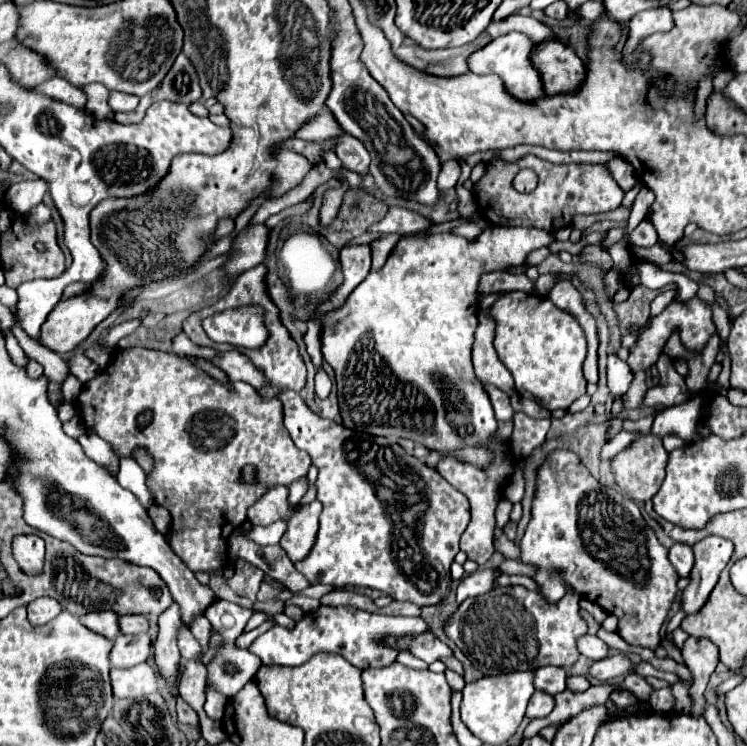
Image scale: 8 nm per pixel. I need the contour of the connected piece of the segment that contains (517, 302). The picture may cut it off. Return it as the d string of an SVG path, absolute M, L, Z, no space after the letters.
M508 292L490 310L496 320L494 348L522 396L534 398L548 410L568 410L576 398L586 394L586 380L582 376L586 334L574 316L554 308L550 300L526 292Z

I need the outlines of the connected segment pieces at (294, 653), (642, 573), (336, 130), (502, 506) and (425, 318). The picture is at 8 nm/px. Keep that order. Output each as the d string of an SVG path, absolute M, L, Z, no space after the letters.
M320 606L316 612L304 614L304 618L298 620L294 628L284 628L274 624L266 634L260 634L250 644L248 650L256 654L262 660L262 664L276 664L276 666L300 666L318 652L336 650L352 666L366 670L366 668L390 666L396 660L400 650L398 646L386 644L388 638L400 640L400 636L420 636L422 632L430 632L430 626L422 618L380 616L348 606Z
M554 450L538 470L532 520L524 538L520 540L520 562L536 566L532 580L538 586L538 594L546 596L550 604L562 598L562 582L570 582L582 594L582 598L596 602L604 608L604 612L618 618L616 634L622 640L628 644L646 646L650 650L656 650L660 644L658 632L668 614L668 608L678 594L678 574L668 562L668 550L658 542L654 530L644 522L638 506L630 498L624 498L620 492L598 484L598 480L594 480L590 472L586 472L586 468L580 464L574 452Z
M324 108L314 120L310 120L308 124L304 124L300 128L298 134L294 134L294 138L302 138L302 140L314 140L314 142L322 142L326 138L332 136L340 136L342 130L336 124L334 116L330 116L332 112L328 112L328 108Z
M502 498L502 500L498 502L498 508L496 508L496 524L498 524L498 528L504 528L504 524L508 522L510 508L512 508L512 502L510 502L510 500Z
M488 226L476 240L448 232L400 240L384 268L370 272L346 304L336 310L338 322L334 324L334 334L322 334L322 354L336 374L342 424L374 436L410 438L432 450L454 452L462 446L484 442L496 430L496 420L488 392L476 378L470 360L474 330L478 326L478 278L482 272L522 264L532 251L547 247L553 240L552 233L545 230L504 226Z

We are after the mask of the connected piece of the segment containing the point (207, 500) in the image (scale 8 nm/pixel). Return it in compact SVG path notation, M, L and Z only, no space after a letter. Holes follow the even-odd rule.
M132 346L116 350L112 364L82 384L78 394L78 410L86 430L112 444L118 458L132 458L136 450L146 450L152 456L154 466L146 476L146 486L154 502L168 508L172 516L168 544L192 572L224 568L230 534L240 526L240 520L230 520L232 510L242 510L244 522L248 508L258 502L268 488L290 486L304 478L310 468L310 456L294 446L284 428L280 400L260 400L256 390L246 382L234 382L234 388L236 390L230 392L186 358ZM244 466L256 468L254 482L241 480Z

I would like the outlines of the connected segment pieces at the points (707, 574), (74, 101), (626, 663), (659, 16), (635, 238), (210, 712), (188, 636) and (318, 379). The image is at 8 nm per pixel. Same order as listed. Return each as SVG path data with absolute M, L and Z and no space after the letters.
M706 536L694 546L694 568L690 572L690 584L682 590L680 610L690 616L700 612L706 604L712 588L718 582L720 570L730 560L730 540L720 536Z
M50 78L48 82L38 84L30 92L42 94L42 96L48 96L48 98L54 98L58 102L66 102L66 104L76 106L76 108L82 108L84 106L84 92L80 92L80 88L64 82L62 78Z
M616 654L616 656L608 656L604 660L598 660L590 666L590 676L600 680L600 682L606 682L614 676L620 676L624 672L630 672L632 670L632 664L630 660L624 656L624 654Z
M650 8L650 10L642 10L636 16L632 16L628 22L630 34L628 34L628 42L624 46L624 62L634 66L636 64L634 52L642 44L642 40L656 32L668 32L668 28L674 24L672 20L674 18L672 18L670 8Z
M648 220L640 222L638 228L630 234L628 238L630 244L636 244L636 246L652 246L654 244L654 228Z
M208 690L208 692L206 692L204 712L206 712L206 716L208 716L208 718L212 718L212 720L222 720L224 704L226 704L226 698L224 698L224 696L220 696L216 690Z
M182 628L182 632L178 632L178 648L180 648L180 654L184 660L190 660L200 654L200 644L194 640L194 636L188 628Z
M321 368L315 375L315 393L320 399L329 396L332 388L332 381L327 373Z

